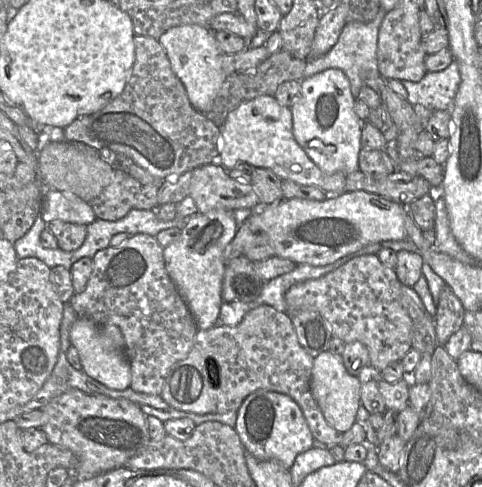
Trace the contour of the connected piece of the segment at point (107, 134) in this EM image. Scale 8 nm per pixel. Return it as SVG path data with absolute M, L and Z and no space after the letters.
M136 34L133 40L135 61L122 93L102 109L82 115L67 125L66 140L123 154L160 179L202 165L217 164L221 129L191 105L159 41Z

